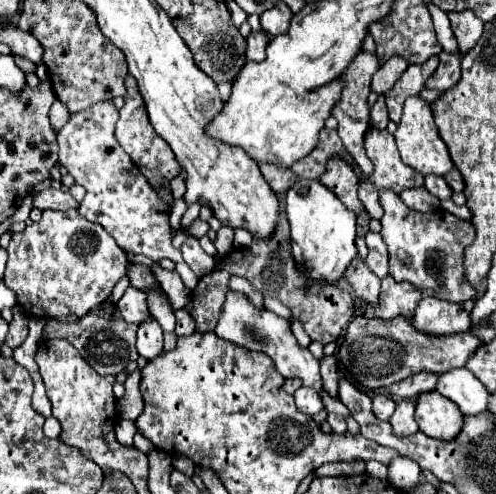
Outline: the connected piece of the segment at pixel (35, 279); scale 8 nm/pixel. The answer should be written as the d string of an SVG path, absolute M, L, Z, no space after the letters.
M43 209L41 221L11 235L5 285L17 293L17 303L31 317L87 315L103 303L117 281L127 273L127 253L97 223L83 219L77 211Z

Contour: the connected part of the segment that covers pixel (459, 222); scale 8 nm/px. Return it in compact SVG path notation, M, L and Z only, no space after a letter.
M391 189L379 191L379 203L383 207L379 233L389 247L389 275L395 281L409 281L423 297L439 297L453 303L475 299L477 291L467 283L463 269L465 245L475 239L473 225L441 209L431 213L413 211Z

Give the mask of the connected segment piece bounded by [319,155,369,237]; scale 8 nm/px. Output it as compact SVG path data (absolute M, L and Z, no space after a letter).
M335 155L331 157L331 161L327 161L327 171L319 177L319 181L327 185L327 189L331 189L349 211L357 215L357 235L365 237L365 233L369 231L369 215L357 197L359 177L355 175L353 165Z

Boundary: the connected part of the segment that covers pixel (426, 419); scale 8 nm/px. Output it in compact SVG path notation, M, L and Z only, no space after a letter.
M431 391L419 395L415 421L421 433L433 439L451 441L459 435L463 427L463 413L447 397L439 395L437 391Z

